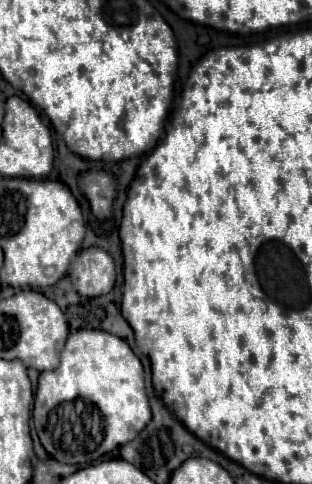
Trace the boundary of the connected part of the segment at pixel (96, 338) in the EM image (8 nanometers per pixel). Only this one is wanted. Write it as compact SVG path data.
M77 330L71 332L61 352L59 368L39 374L35 392L33 424L43 448L63 464L89 466L97 464L103 454L131 442L151 420L149 400L143 384L143 364L129 344L105 330Z

